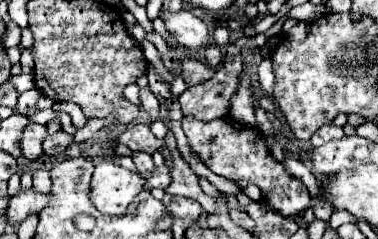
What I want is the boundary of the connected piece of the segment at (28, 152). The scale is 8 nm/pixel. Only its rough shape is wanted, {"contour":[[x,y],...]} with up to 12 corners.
{"contour":[[29,123],[23,131],[21,151],[27,159],[43,155],[45,125]]}

